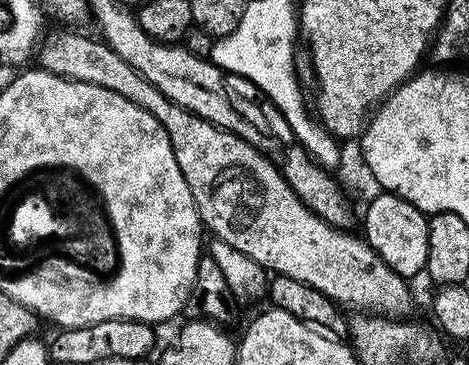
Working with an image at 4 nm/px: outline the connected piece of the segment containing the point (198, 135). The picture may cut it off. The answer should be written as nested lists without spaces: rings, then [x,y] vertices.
[[[78,31],[63,32],[56,33],[50,38],[47,36],[43,40],[36,53],[36,59],[40,61],[39,66],[56,76],[84,80],[86,84],[99,84],[101,88],[112,89],[156,117],[161,127],[168,133],[172,153],[175,154],[176,163],[188,183],[189,192],[192,193],[203,226],[209,232],[211,230],[210,233],[215,238],[231,245],[237,252],[247,254],[263,270],[274,275],[290,277],[294,281],[304,281],[335,303],[344,307],[351,305],[351,310],[389,318],[405,318],[411,314],[409,311],[412,307],[412,293],[407,285],[409,282],[396,274],[370,248],[365,238],[352,237],[351,232],[334,227],[312,213],[288,185],[279,166],[262,155],[263,152],[259,148],[239,138],[238,135],[184,110],[170,98],[164,97],[155,86],[144,81],[126,61],[121,60],[105,40],[96,37],[92,39],[80,35],[82,33]]]

